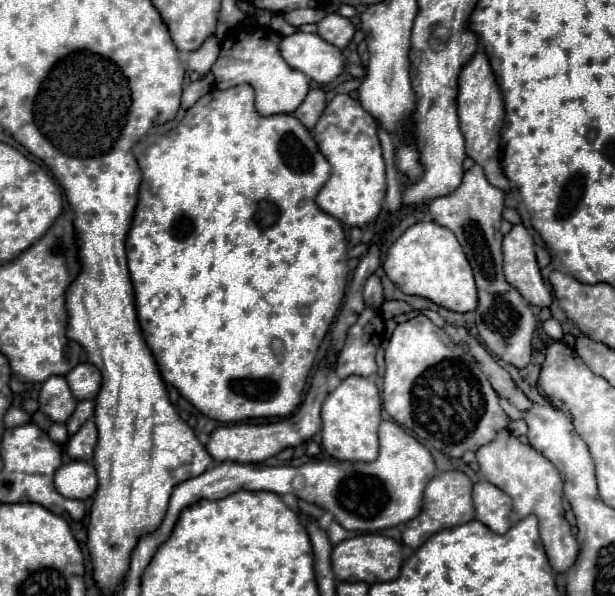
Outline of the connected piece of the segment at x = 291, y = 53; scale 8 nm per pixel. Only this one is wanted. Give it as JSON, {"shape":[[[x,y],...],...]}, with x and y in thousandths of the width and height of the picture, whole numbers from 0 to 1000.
{"shape":[[[476,55],[460,62],[457,92],[476,112],[493,119],[512,139],[538,139],[561,116],[561,92],[535,76],[515,55]]]}

